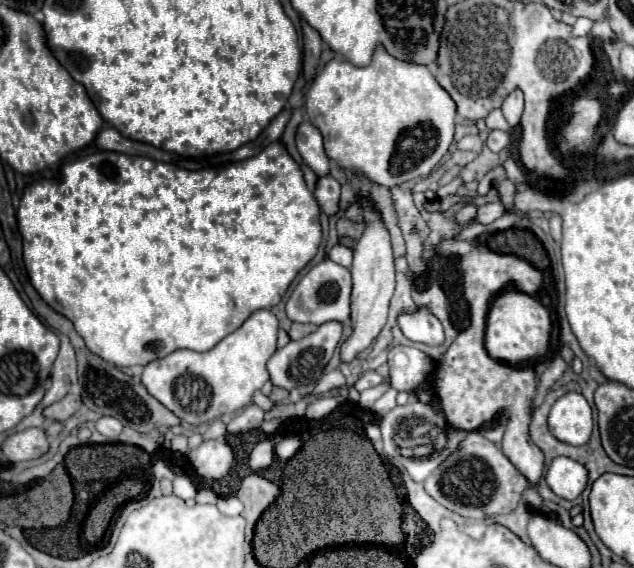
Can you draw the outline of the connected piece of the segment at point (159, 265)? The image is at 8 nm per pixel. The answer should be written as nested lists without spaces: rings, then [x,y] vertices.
[[[268,144],[258,156],[224,166],[224,168],[208,168],[188,172],[172,164],[156,162],[144,156],[126,156],[116,152],[94,152],[74,162],[64,164],[54,176],[28,184],[20,208],[18,208],[18,232],[22,236],[24,246],[24,264],[30,276],[32,286],[42,296],[42,300],[62,316],[66,316],[76,332],[84,338],[90,352],[108,360],[116,366],[144,366],[152,360],[164,358],[166,354],[188,348],[196,352],[206,352],[214,348],[224,336],[232,334],[242,322],[260,308],[276,306],[286,294],[288,286],[296,278],[296,274],[314,258],[322,228],[320,228],[320,208],[312,192],[308,192],[304,184],[304,176],[300,166],[292,160],[292,156],[280,144]]]

